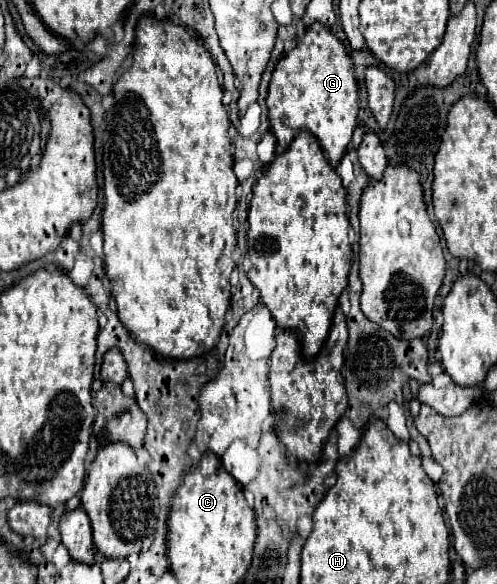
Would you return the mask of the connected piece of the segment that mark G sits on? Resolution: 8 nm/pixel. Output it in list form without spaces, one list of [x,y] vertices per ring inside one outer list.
[[[313,23],[299,45],[279,59],[273,77],[269,81],[267,107],[271,131],[279,147],[287,147],[293,135],[301,129],[311,131],[321,149],[327,153],[331,167],[335,169],[347,151],[351,133],[357,125],[359,101],[353,61],[347,55],[343,43],[321,23]]]

